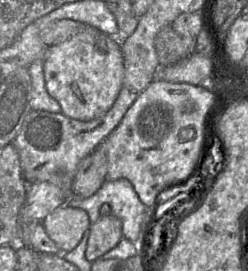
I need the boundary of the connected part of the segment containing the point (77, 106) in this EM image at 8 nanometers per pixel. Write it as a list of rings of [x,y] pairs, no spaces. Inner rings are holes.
[[[95,27],[87,28],[65,42],[48,47],[43,67],[46,89],[60,104],[65,116],[81,121],[99,118],[112,107],[122,86],[124,63],[120,39]]]

